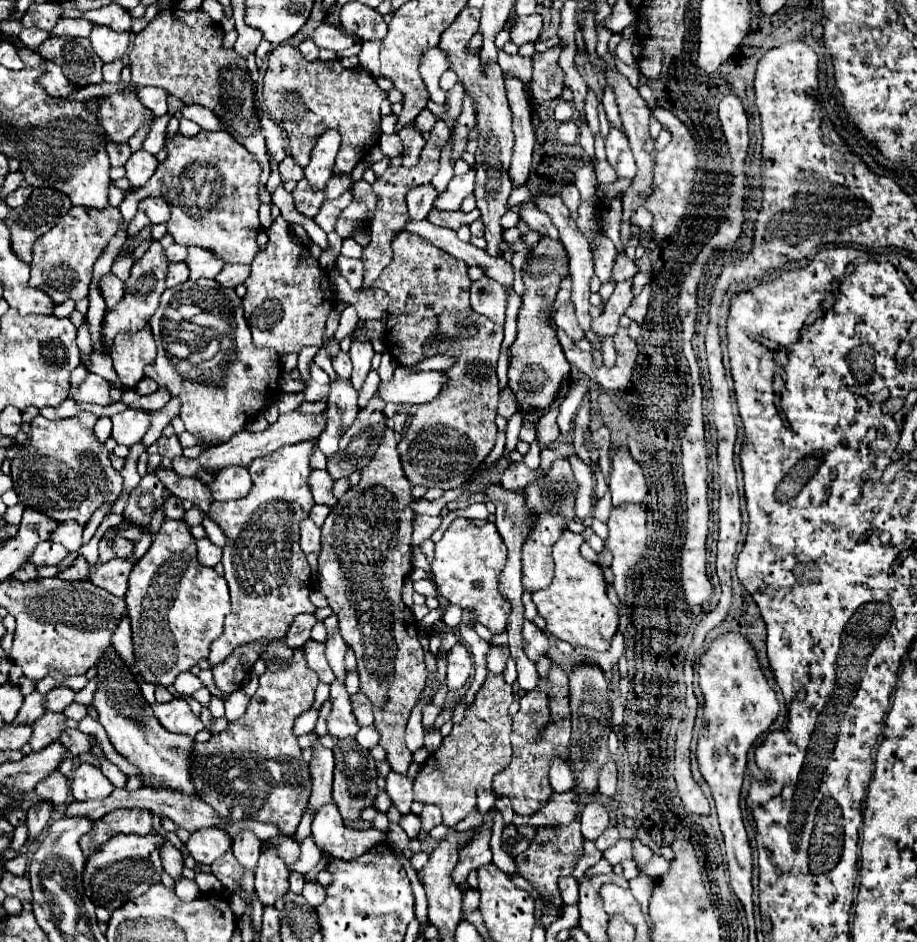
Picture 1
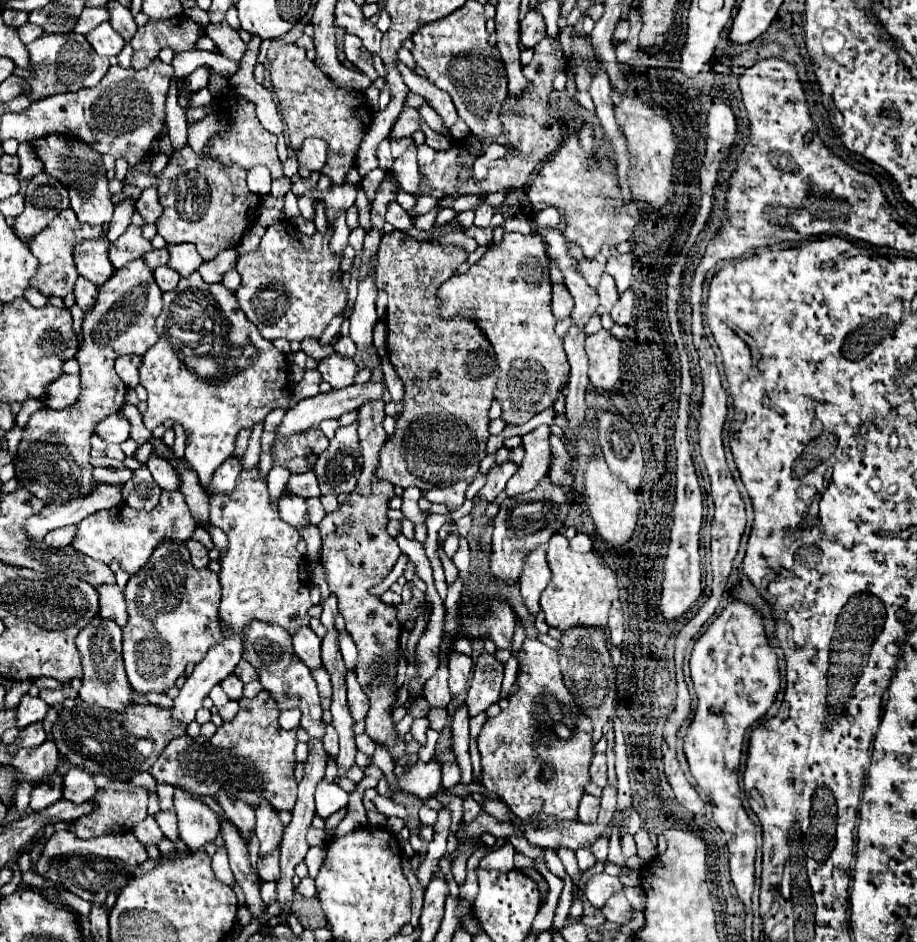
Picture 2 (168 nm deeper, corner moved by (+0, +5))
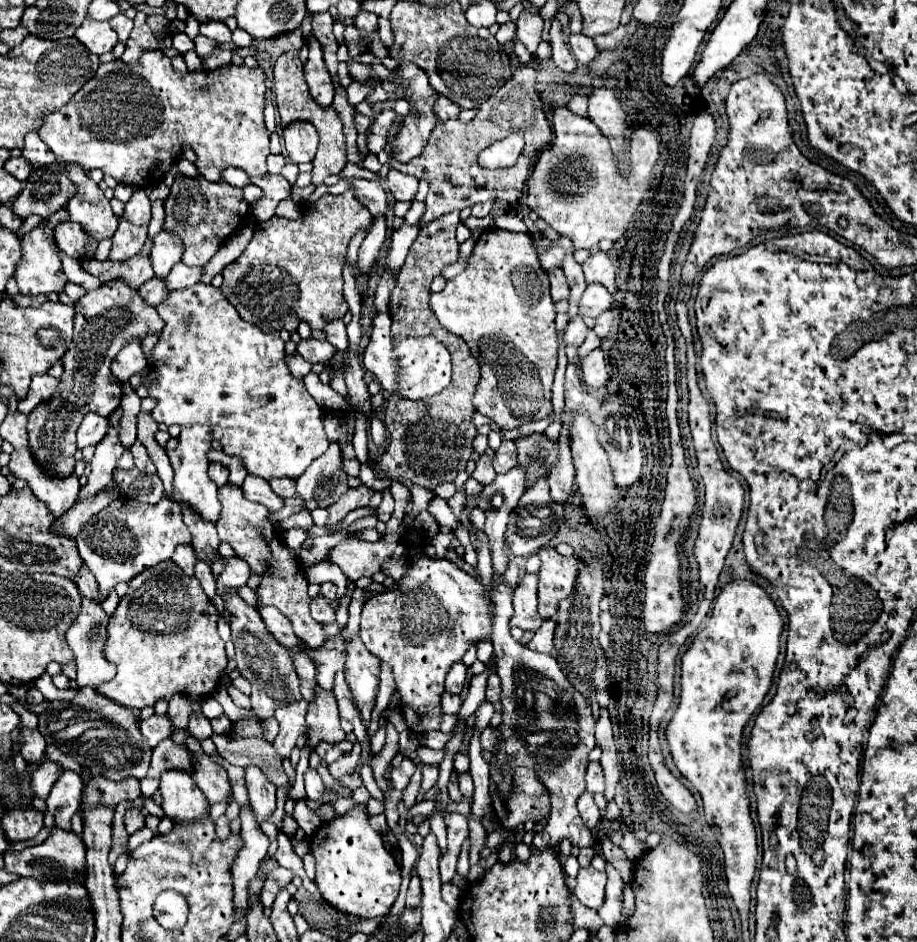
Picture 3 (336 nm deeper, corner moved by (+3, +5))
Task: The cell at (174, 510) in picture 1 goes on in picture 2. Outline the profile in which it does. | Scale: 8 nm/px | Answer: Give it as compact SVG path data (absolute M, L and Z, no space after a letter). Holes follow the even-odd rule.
M162 491L160 503L152 511L138 511L130 507L114 507L114 509L100 509L90 517L78 523L78 535L74 537L72 545L80 553L110 565L116 561L120 569L128 575L138 573L138 569L150 559L154 549L164 541L188 541L196 529L186 503L178 491Z

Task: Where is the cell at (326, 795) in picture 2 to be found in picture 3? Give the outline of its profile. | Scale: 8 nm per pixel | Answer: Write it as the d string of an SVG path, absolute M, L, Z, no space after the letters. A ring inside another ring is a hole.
M307 769L305 773L305 791L307 791L307 797L313 801L319 801L325 795L325 785L315 769Z

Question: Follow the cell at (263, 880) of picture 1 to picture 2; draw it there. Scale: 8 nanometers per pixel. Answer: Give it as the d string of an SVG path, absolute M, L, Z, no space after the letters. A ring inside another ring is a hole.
M260 801L258 809L256 809L256 837L260 839L262 857L280 845L282 829L284 829L284 825L278 819L278 811L274 811L268 801Z

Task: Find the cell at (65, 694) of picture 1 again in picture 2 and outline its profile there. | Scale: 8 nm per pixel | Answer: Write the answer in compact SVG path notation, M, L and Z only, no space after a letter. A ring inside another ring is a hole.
M24 695L16 709L16 727L24 729L36 721L42 721L48 713L48 705L40 697Z

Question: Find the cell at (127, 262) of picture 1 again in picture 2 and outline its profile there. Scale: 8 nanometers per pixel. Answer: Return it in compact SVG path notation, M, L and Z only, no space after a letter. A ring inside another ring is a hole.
M128 225L124 235L120 235L112 245L110 245L110 263L118 269L126 265L128 261L140 259L142 253L148 253L152 249L150 241L142 237L142 229L136 225Z

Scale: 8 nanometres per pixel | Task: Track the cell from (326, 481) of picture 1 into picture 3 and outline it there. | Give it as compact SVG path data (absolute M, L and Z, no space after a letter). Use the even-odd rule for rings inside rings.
M287 477L285 479L273 479L273 481L269 481L269 485L279 497L297 497L293 479L287 479Z

